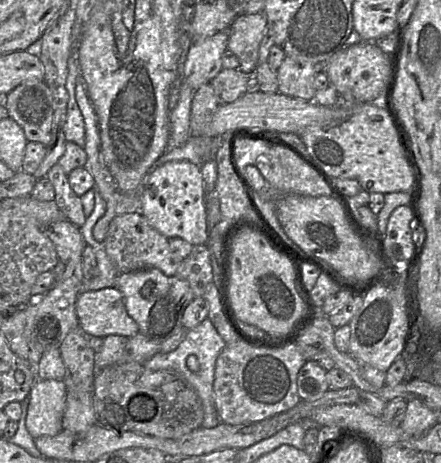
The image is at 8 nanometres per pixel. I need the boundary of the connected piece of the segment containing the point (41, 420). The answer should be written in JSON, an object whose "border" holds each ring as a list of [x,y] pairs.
{"border":[[[37,380],[29,394],[25,426],[32,438],[55,436],[63,430],[66,385],[63,380]]]}

